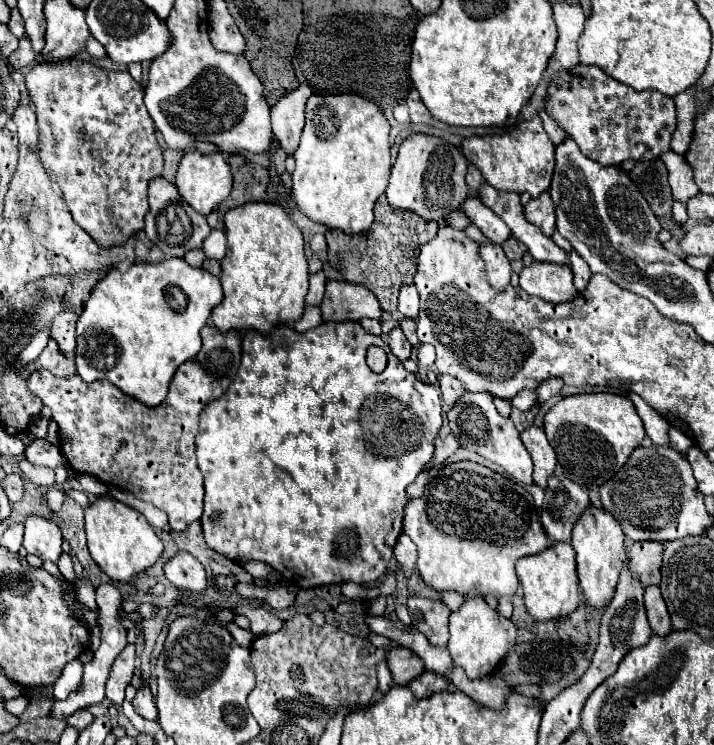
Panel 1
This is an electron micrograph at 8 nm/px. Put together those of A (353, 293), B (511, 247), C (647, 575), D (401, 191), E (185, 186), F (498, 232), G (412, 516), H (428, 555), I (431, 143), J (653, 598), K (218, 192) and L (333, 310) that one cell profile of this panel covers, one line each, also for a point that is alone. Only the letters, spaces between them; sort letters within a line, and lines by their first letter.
A L
B
C
D I
E K
F
G H
J

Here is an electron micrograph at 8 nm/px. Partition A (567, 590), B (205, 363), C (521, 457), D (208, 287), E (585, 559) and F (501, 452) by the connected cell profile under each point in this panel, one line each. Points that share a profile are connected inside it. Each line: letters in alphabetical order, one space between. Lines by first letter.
A
B
C F
D
E

